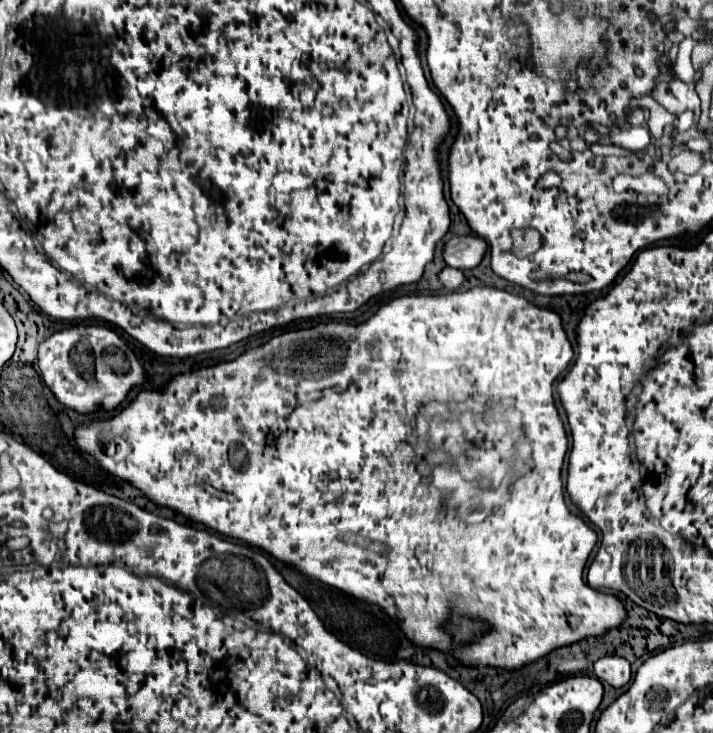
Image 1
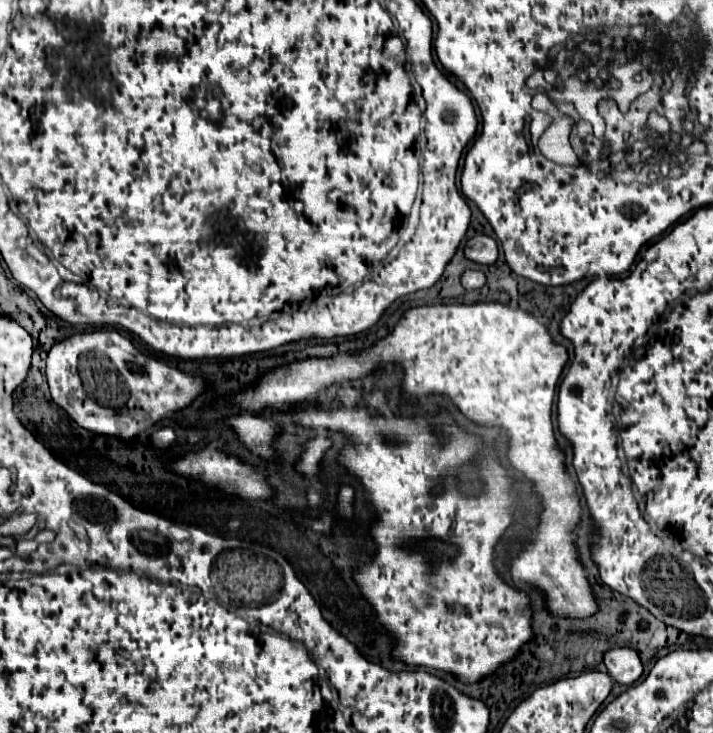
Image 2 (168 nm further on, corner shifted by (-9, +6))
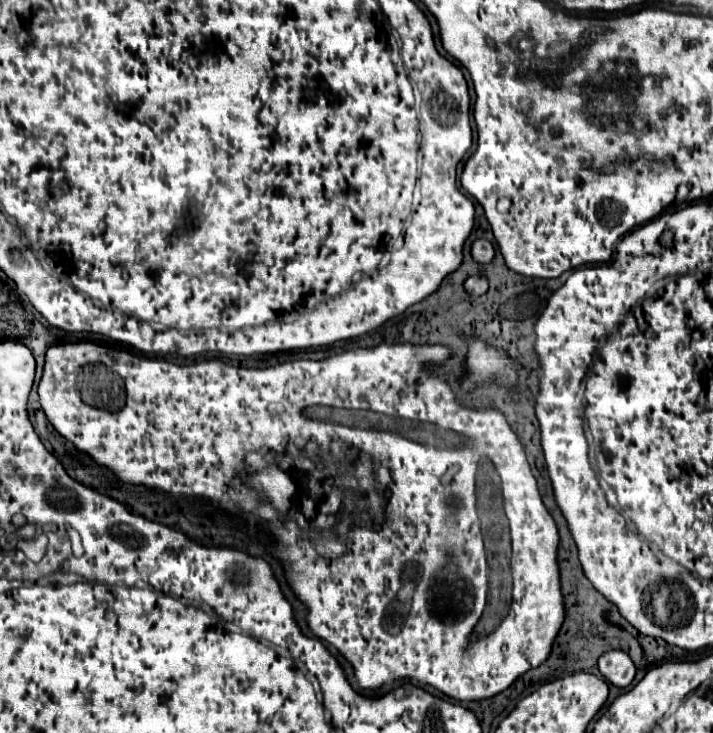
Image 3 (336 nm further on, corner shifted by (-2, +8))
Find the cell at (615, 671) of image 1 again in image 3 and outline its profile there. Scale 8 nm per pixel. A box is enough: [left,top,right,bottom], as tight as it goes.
[599,650,635,688]

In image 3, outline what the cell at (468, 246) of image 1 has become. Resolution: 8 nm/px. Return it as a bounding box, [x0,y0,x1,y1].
[471,238,495,264]

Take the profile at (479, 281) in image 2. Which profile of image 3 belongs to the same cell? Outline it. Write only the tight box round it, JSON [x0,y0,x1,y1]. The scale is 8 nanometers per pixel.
[465,276,487,296]

